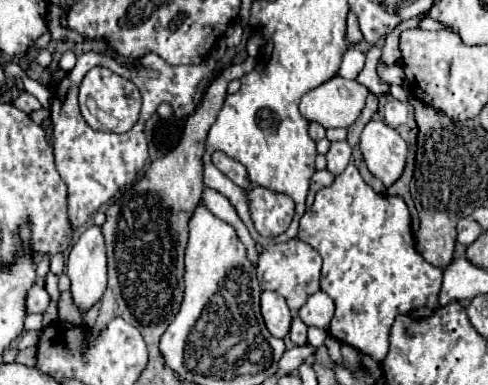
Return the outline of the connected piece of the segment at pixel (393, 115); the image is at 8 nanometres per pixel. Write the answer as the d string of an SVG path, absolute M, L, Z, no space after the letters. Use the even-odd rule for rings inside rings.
M387 94L379 98L378 114L380 117L384 117L384 108L385 123L397 129L405 137L409 151L416 151L417 123L413 117L413 107L407 101L397 101Z

